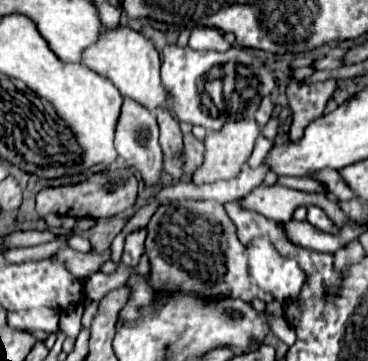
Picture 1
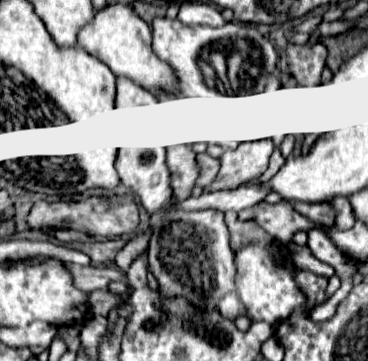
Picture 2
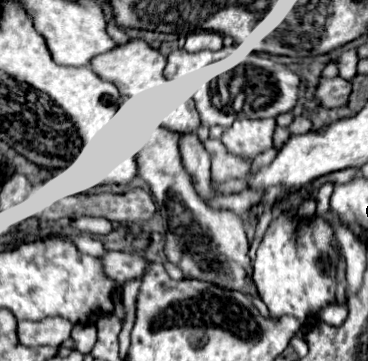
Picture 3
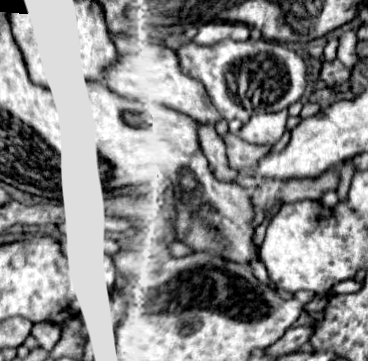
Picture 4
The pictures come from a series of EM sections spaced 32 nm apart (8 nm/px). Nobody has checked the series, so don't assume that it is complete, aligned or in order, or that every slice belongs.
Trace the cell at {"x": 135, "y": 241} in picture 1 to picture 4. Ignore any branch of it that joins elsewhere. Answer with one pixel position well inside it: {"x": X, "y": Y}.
{"x": 185, "y": 319}

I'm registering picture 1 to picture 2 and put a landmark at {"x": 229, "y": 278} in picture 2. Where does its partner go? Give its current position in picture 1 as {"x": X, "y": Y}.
{"x": 240, "y": 264}

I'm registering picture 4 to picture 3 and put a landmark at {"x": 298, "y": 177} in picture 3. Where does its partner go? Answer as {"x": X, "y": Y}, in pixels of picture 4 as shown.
{"x": 311, "y": 164}

